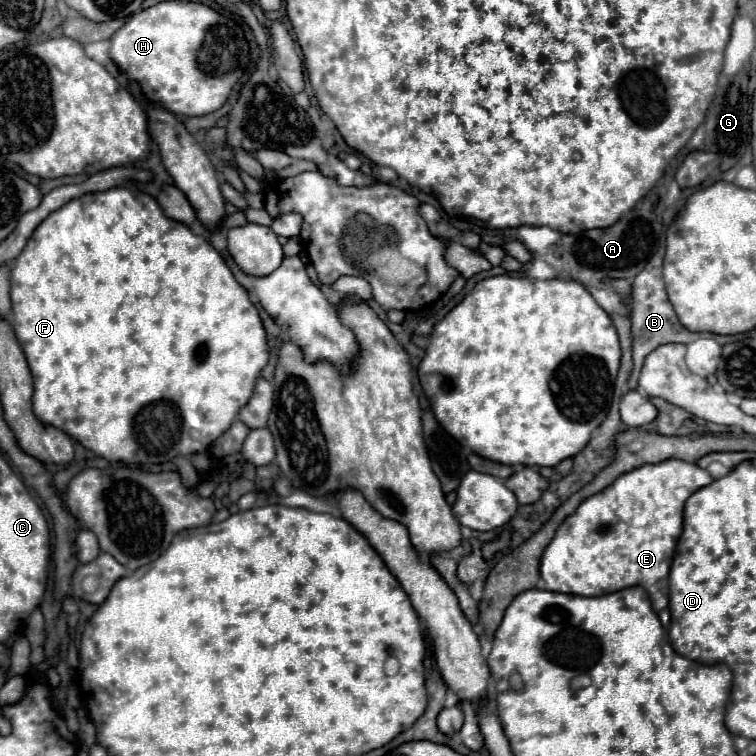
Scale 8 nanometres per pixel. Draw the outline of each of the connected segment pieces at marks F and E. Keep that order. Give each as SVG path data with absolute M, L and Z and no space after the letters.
M113 187L73 199L61 209L53 211L33 231L25 249L11 267L11 325L27 355L33 375L33 411L37 417L49 425L57 425L75 437L83 447L109 461L127 461L135 465L161 465L177 455L189 457L193 453L207 451L209 445L221 433L225 433L225 429L229 429L233 417L237 417L241 411L241 405L249 401L257 375L269 361L267 335L259 311L251 303L247 289L233 277L219 251L215 251L203 235L195 235L187 225L169 219L151 195L131 187Z
M679 459L641 465L621 475L613 485L585 499L577 513L561 523L541 557L543 581L539 581L537 588L601 597L641 585L649 593L653 609L665 609L669 605L667 579L681 535L683 505L689 495L711 481L705 469Z

